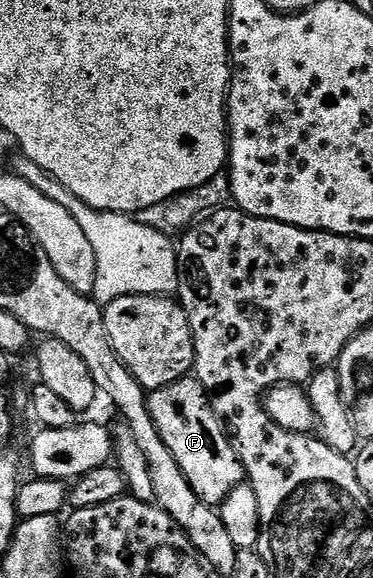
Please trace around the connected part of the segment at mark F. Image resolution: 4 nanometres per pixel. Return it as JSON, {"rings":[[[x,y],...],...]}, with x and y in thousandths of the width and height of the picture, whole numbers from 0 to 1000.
{"rings":[[[528,654],[477,657],[437,671],[410,673],[397,685],[397,709],[408,716],[408,730],[418,730],[418,744],[429,758],[440,758],[440,772],[461,779],[461,792],[472,792],[493,827],[504,827],[504,841],[515,841],[520,853],[544,869],[566,875],[592,874],[595,865],[611,862],[611,855],[622,855],[633,841],[654,836],[660,815],[649,811],[649,801],[638,796],[627,770],[606,742],[595,739],[592,727],[563,704],[563,692],[552,685],[547,668]]]}

